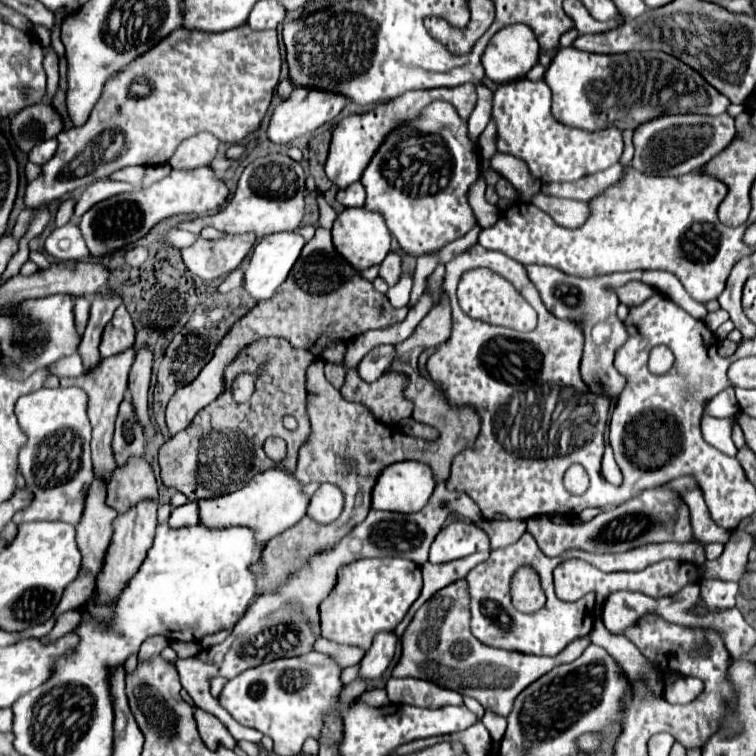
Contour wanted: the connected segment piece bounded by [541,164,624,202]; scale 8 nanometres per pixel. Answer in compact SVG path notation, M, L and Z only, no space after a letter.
M614 164L598 174L580 178L580 180L570 182L570 184L543 183L541 190L551 196L586 202L588 198L598 196L598 192L604 190L606 186L614 184L618 180L618 176L622 176L622 168L624 168L622 164Z

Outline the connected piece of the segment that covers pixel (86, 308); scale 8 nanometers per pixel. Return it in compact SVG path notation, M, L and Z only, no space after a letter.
M76 296L74 298L74 316L76 316L76 328L78 334L84 334L86 322L88 322L88 312L90 312L90 300L86 296Z

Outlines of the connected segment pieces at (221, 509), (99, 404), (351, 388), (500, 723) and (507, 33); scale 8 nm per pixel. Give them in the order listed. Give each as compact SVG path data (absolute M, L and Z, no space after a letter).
M268 470L250 480L242 490L198 502L200 508L200 524L206 528L228 528L228 526L246 526L254 530L256 542L262 546L264 542L272 540L274 536L282 534L286 528L294 526L306 516L306 506L310 502L310 496L302 492L302 484L282 472L282 470Z
M134 346L126 352L114 354L109 358L102 359L92 370L84 371L78 378L54 378L58 386L80 386L88 394L88 418L92 426L92 460L94 460L94 472L102 476L104 480L110 480L110 474L116 466L110 450L110 434L114 432L114 418L118 414L118 406L124 398L124 392L128 388L128 372L134 362Z
M352 368L346 374L340 394L350 402L364 404L382 424L396 426L400 420L412 416L412 402L402 396L404 382L404 374L392 372L372 384L366 384L358 378L358 374L354 374Z
M486 710L484 718L490 718L490 720L486 722L486 728L488 728L488 732L490 732L492 740L494 740L494 742L502 740L502 736L504 736L504 730L506 730L506 726L504 726L504 722L506 722L506 720L500 720L502 716L498 716L498 714L490 712L490 710Z
M512 24L498 30L488 42L482 54L482 66L492 82L506 84L524 78L538 62L538 54L540 46L534 32L528 26Z

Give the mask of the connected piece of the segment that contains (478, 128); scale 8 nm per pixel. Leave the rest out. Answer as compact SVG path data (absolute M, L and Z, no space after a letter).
M476 86L478 88L478 104L474 108L474 112L468 118L468 136L470 140L476 144L478 136L484 132L486 124L490 122L492 116L492 92L486 86Z

